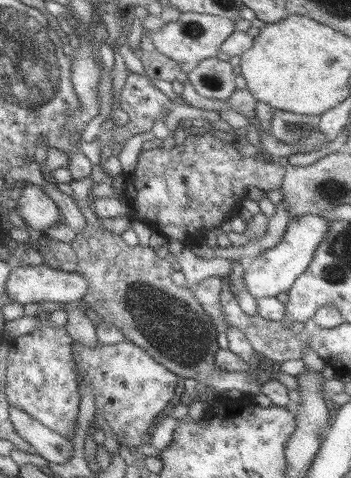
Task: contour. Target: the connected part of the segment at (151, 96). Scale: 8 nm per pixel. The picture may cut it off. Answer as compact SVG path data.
M128 72L126 78L124 78L124 85L120 90L120 94L116 95L120 109L128 115L129 122L125 126L111 127L104 126L97 134L94 140L90 142L78 141L78 152L82 156L88 158L88 162L92 162L92 165L99 164L100 158L100 146L110 146L114 142L122 142L127 138L132 137L138 133L148 132L152 127L152 123L161 116L164 109L171 110L173 107L168 97L160 90L150 83L148 77L143 74Z

